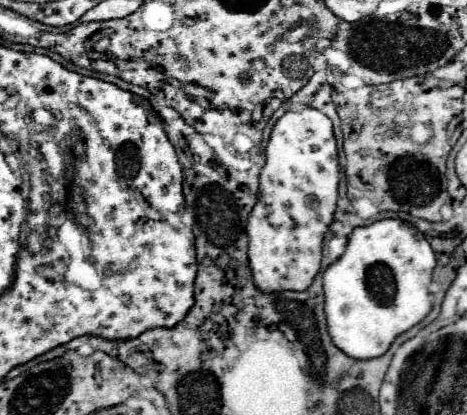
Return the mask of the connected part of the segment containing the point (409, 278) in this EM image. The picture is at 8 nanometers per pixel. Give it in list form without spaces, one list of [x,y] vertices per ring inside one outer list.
[[[381,219],[365,227],[355,227],[349,235],[345,253],[323,273],[327,331],[343,353],[353,359],[373,359],[389,349],[393,339],[417,325],[431,311],[429,283],[435,269],[435,253],[425,235],[401,219]]]

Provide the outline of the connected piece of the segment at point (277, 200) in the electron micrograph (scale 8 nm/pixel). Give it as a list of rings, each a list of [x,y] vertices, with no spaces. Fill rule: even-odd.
[[[313,107],[287,111],[271,131],[265,157],[267,161],[261,171],[259,201],[253,207],[247,221],[249,267],[253,271],[255,285],[265,293],[287,291],[287,289],[305,291],[319,271],[323,239],[333,221],[335,203],[337,203],[337,185],[339,185],[341,167],[337,161],[337,143],[331,119]]]

